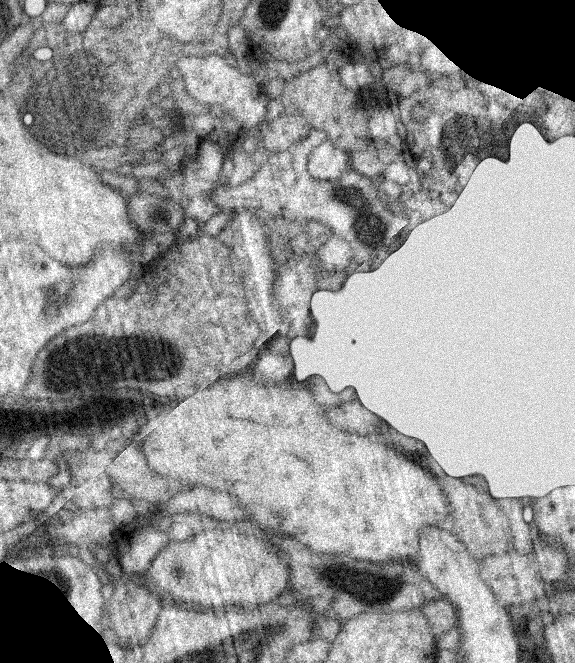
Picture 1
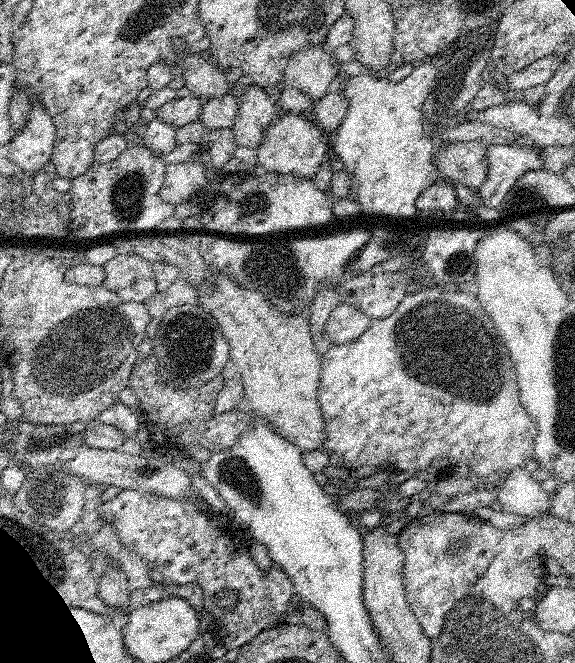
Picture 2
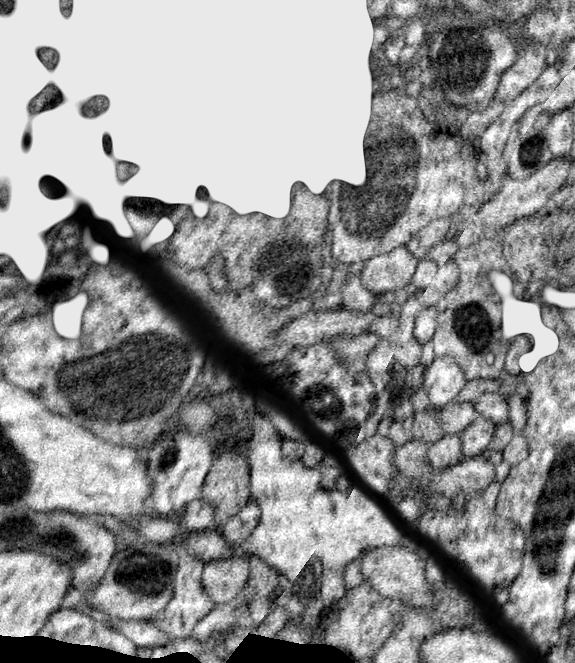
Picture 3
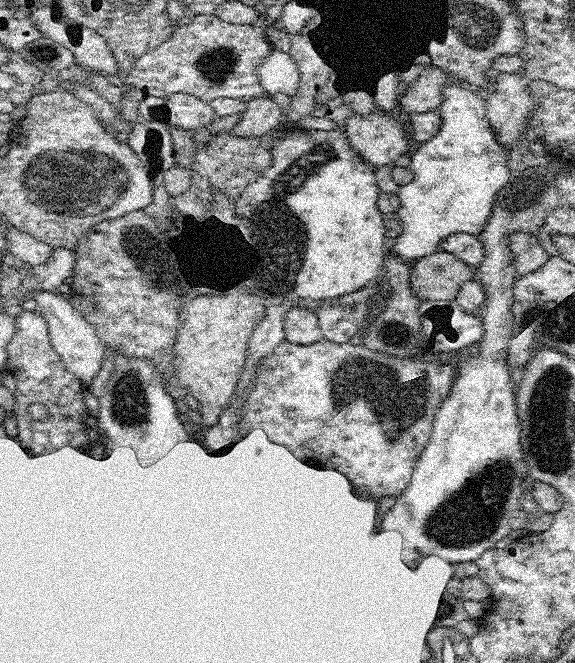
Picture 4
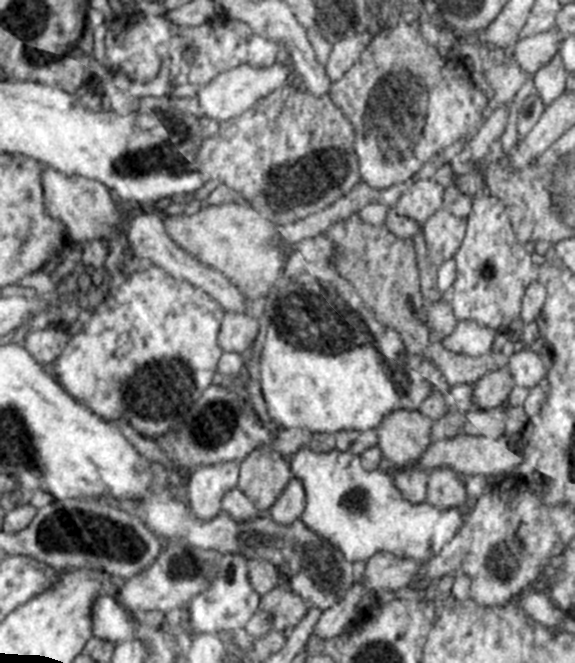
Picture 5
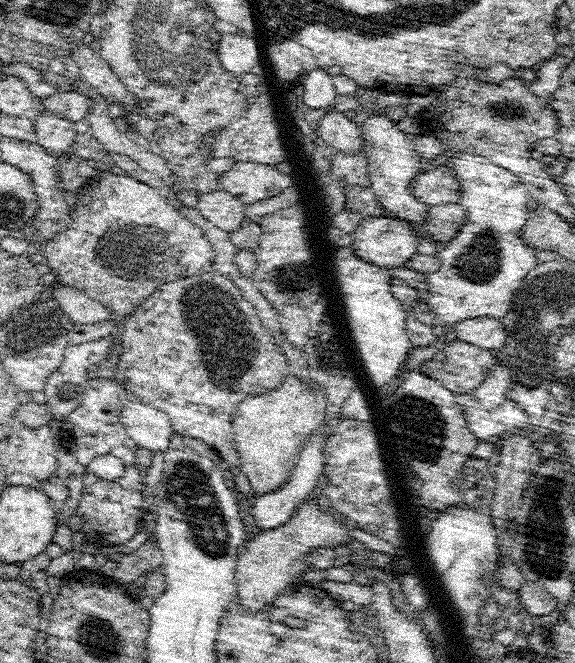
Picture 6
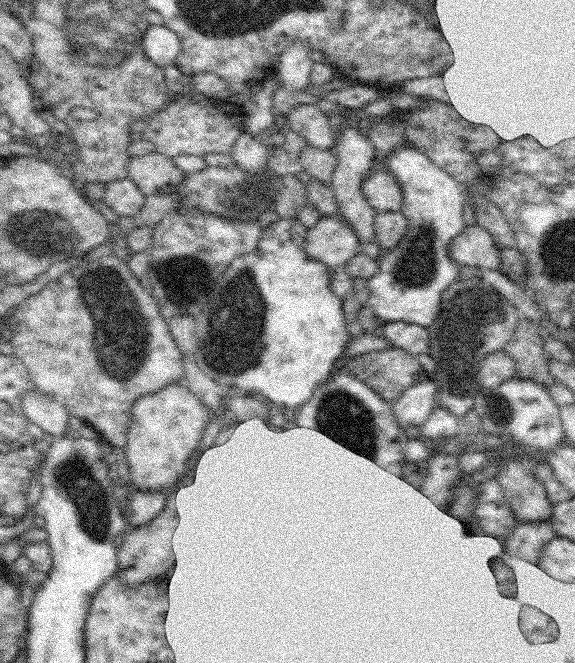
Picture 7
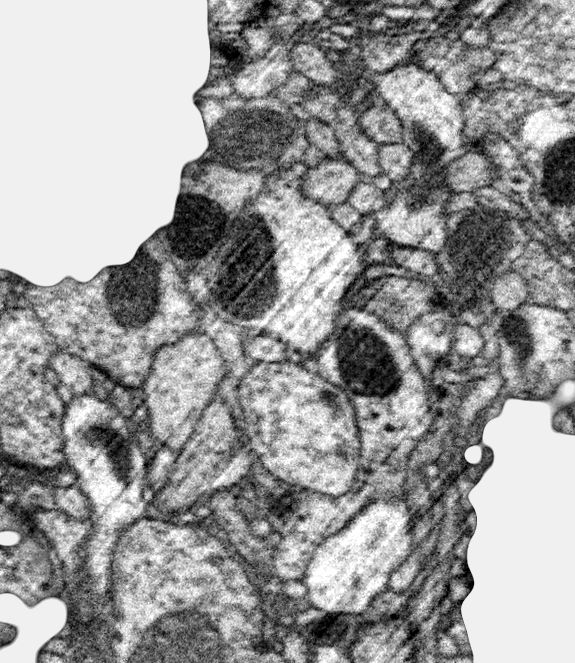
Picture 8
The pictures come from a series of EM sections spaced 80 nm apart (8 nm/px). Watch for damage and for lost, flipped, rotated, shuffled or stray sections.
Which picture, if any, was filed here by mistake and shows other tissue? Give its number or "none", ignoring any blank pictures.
1

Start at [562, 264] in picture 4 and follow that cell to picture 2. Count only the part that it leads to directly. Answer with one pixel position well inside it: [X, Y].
[507, 163]

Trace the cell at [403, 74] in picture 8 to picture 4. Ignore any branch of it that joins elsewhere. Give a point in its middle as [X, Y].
[457, 173]

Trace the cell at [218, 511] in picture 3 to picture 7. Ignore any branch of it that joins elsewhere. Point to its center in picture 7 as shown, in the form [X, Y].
[389, 372]

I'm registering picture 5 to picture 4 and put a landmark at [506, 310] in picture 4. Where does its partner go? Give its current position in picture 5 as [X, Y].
[219, 541]

